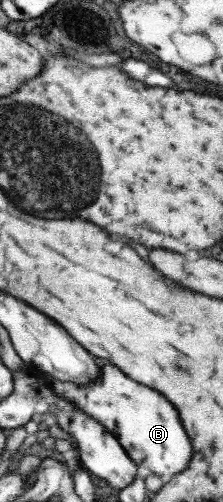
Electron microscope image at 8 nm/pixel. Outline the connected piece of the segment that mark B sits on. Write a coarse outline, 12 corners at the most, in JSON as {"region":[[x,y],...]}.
{"region":[[101,361],[49,387],[163,484],[192,456],[177,410]]}

